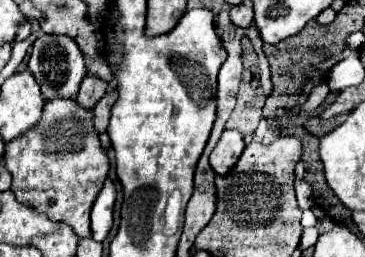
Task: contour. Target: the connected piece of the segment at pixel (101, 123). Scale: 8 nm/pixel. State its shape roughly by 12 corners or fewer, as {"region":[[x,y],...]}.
{"region":[[116,91],[106,95],[94,107],[94,129],[104,133]]}

